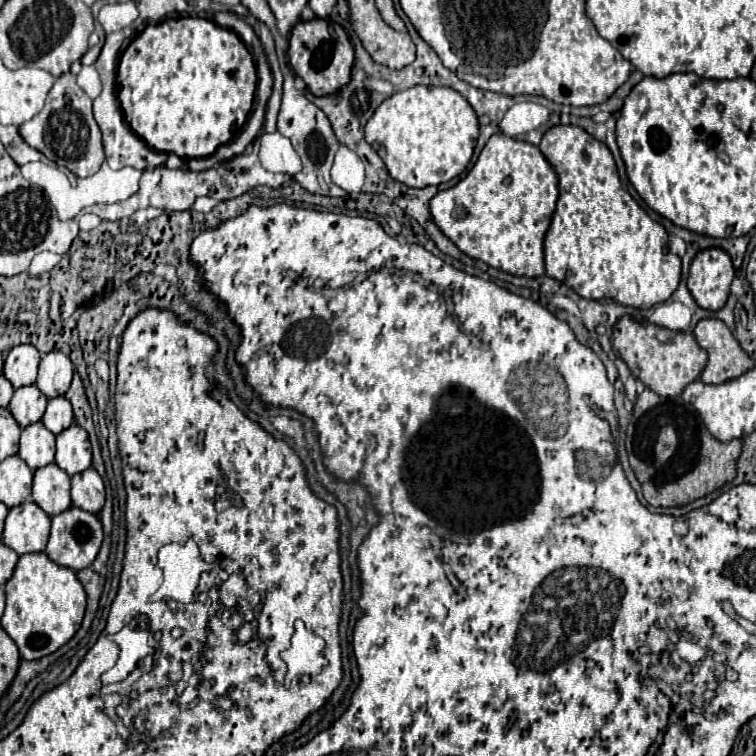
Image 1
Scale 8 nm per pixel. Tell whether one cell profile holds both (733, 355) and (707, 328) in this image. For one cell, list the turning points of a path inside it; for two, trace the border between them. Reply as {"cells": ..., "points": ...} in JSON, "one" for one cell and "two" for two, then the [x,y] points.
{"cells":"one","points":[[725,351]]}

